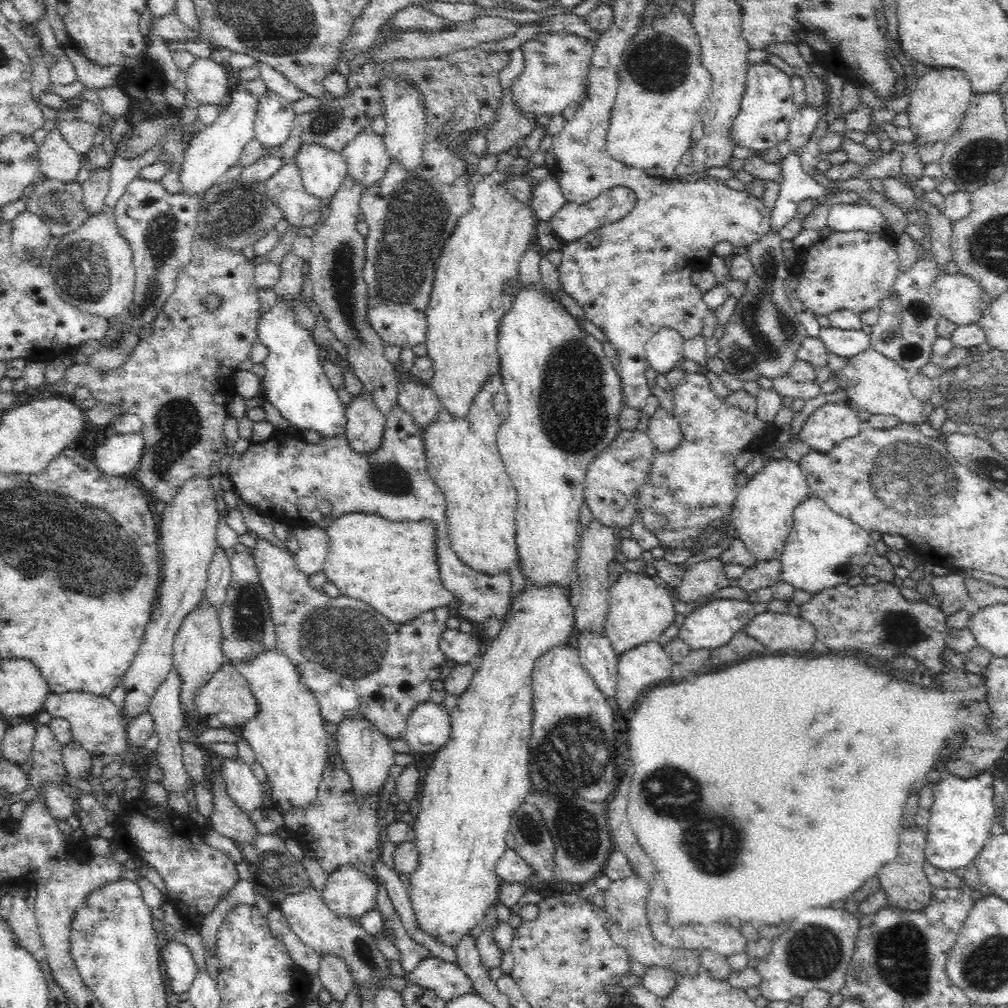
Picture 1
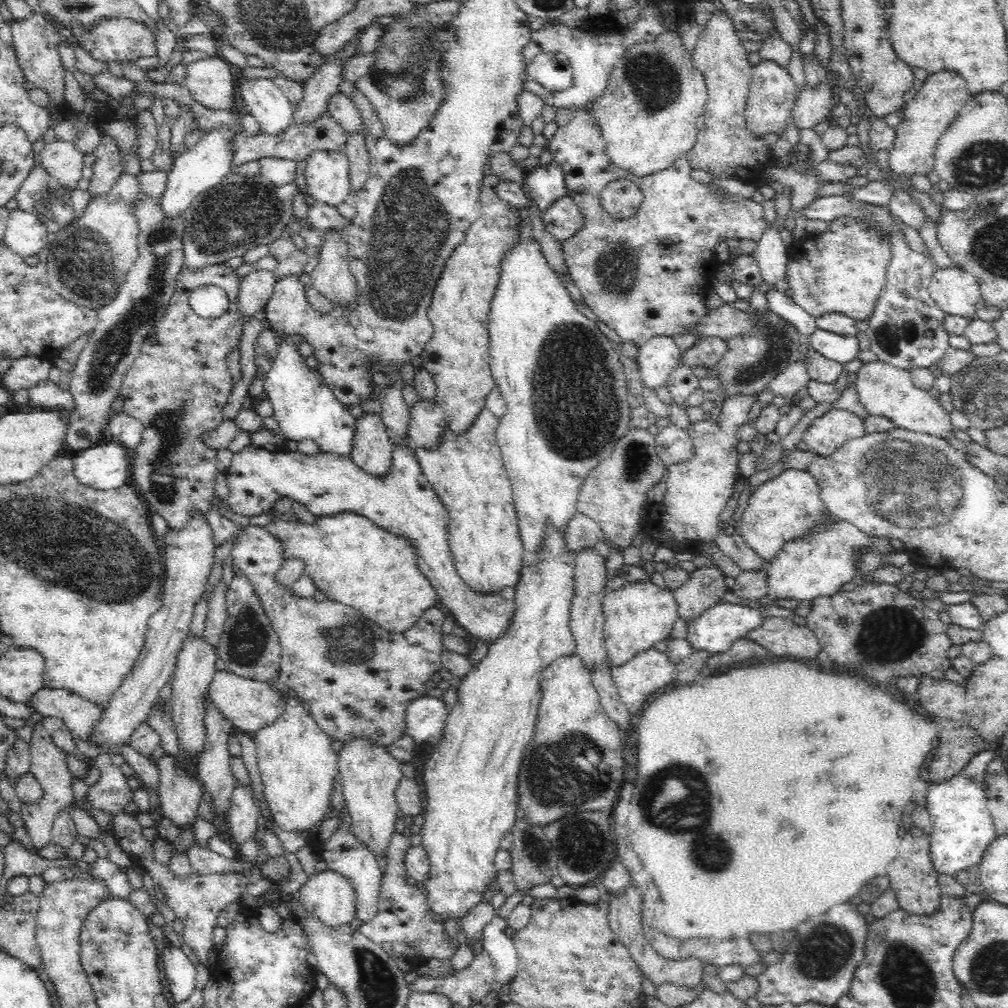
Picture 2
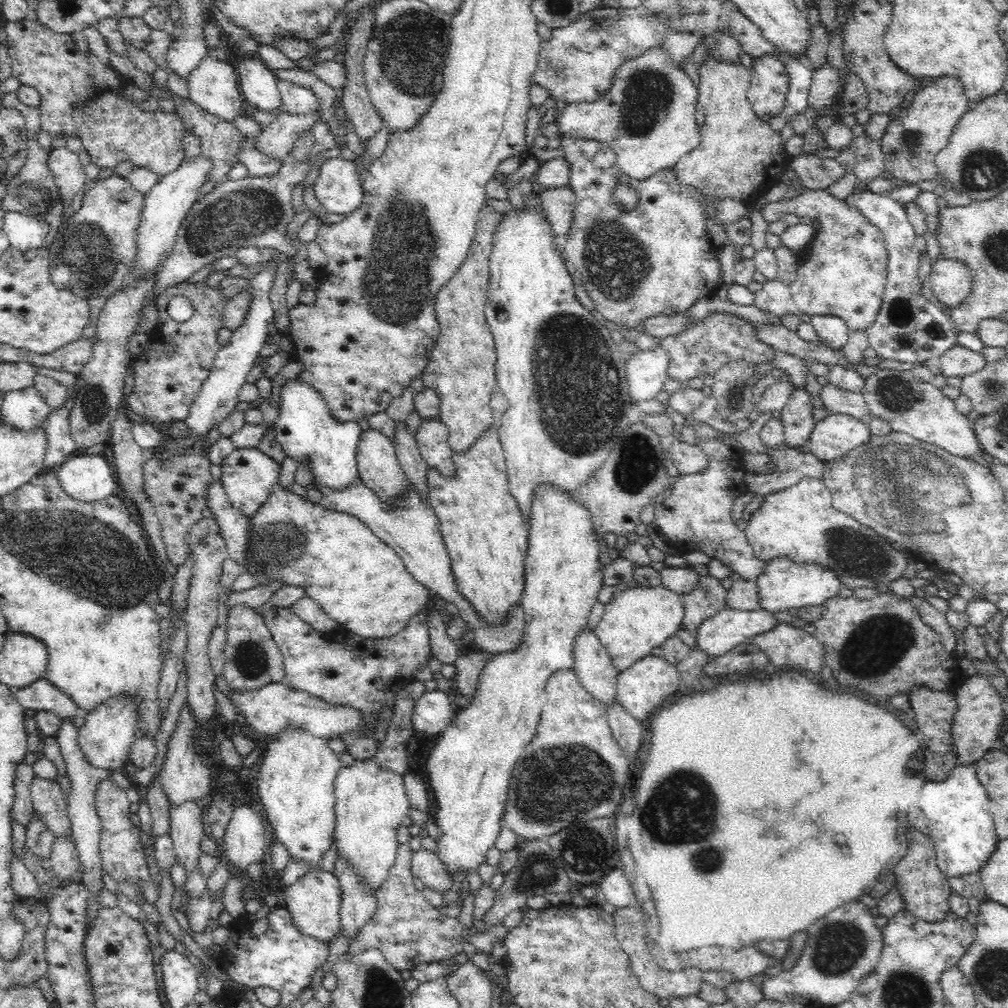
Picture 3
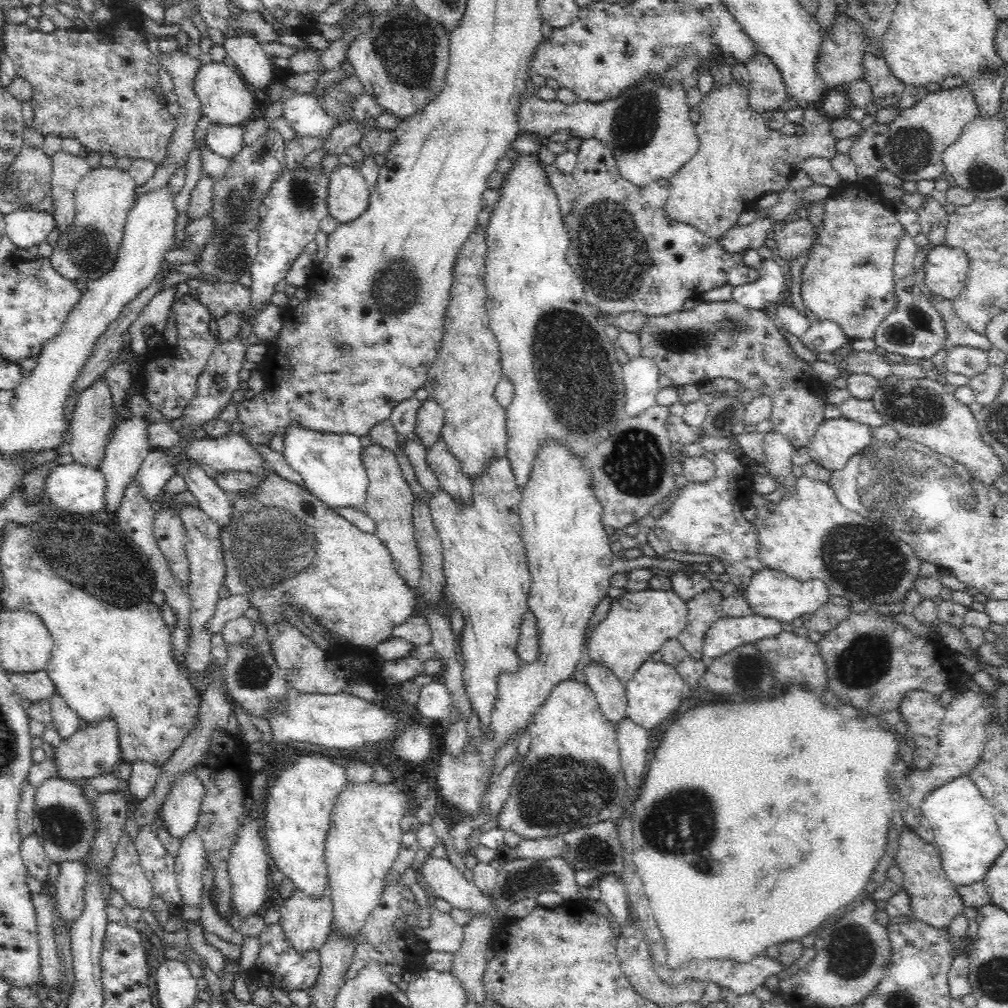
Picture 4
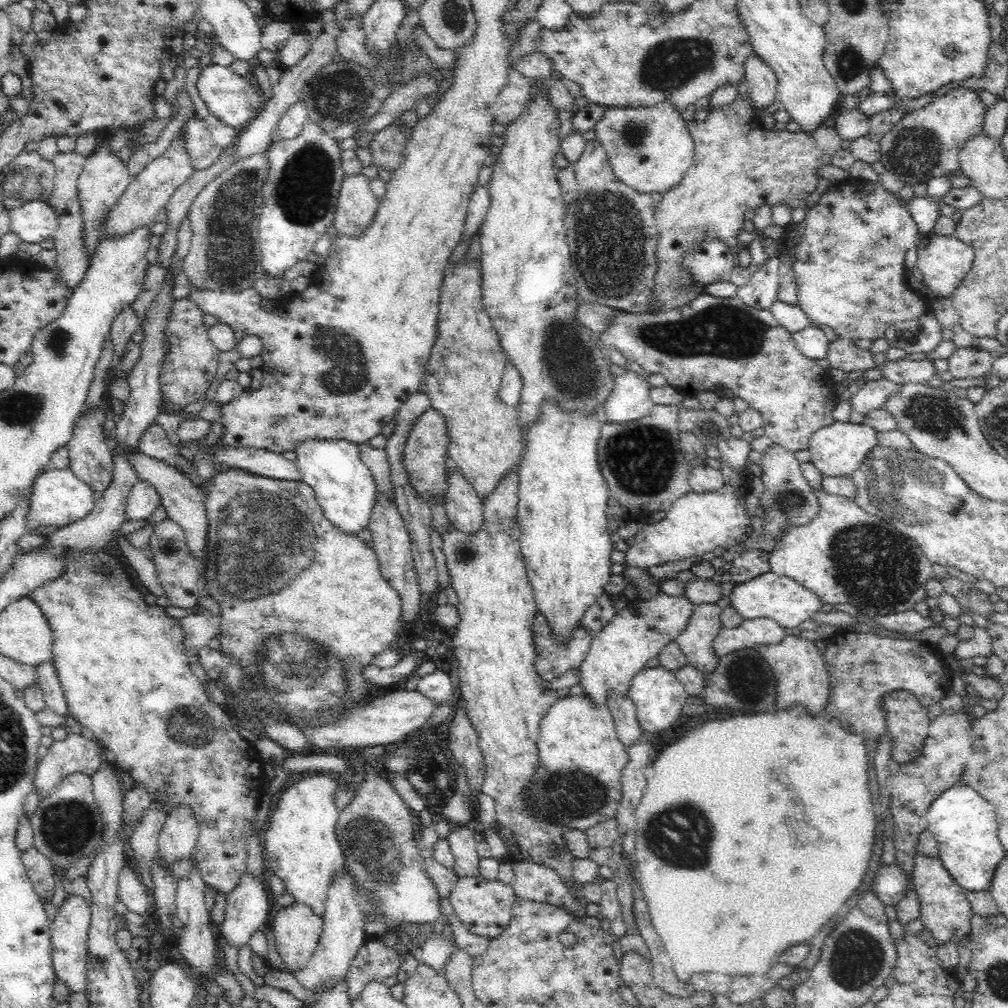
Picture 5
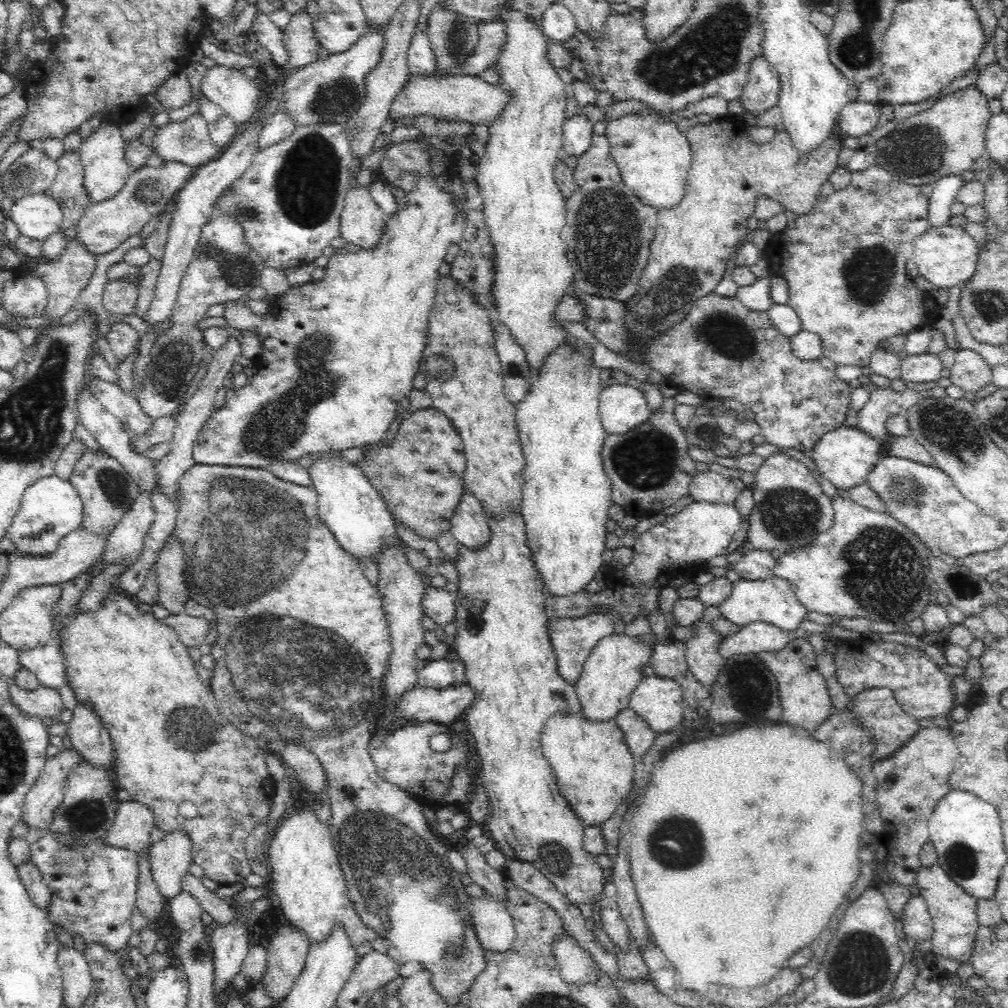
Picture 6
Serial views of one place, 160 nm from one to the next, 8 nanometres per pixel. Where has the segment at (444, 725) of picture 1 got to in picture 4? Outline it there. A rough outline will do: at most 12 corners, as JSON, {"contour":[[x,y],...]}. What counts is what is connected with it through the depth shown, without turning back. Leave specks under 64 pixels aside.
{"contour":[[434,679],[420,690],[419,718],[448,719],[452,698]]}

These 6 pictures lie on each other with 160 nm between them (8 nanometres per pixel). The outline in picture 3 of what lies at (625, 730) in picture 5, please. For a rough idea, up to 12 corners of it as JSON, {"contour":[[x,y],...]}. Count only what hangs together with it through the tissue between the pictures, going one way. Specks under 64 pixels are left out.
{"contour":[[588,628],[574,640],[572,670],[607,707],[619,673]]}

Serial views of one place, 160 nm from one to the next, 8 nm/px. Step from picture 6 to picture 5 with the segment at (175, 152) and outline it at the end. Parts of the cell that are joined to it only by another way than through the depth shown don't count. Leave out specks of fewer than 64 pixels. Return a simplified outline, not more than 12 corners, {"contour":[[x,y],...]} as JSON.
{"contour":[[193,116],[179,134],[194,171],[221,156],[204,119]]}

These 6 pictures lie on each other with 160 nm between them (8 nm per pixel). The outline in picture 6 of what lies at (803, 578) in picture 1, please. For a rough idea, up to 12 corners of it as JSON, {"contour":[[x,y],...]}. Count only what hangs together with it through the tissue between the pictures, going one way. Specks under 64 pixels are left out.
{"contour":[[789,580],[733,582],[720,616],[788,633],[806,619]]}

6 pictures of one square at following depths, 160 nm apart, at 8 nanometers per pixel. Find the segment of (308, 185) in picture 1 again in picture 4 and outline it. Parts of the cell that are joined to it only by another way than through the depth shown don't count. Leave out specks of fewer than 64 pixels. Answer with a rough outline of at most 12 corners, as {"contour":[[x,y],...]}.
{"contour":[[360,169],[330,173],[327,204],[340,225],[362,216],[371,196]]}

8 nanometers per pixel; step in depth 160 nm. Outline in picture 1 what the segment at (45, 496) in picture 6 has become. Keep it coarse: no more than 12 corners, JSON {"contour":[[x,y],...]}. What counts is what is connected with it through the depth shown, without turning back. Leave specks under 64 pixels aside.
{"contour":[[142,432],[114,434],[94,450],[98,469],[122,477],[138,468]]}

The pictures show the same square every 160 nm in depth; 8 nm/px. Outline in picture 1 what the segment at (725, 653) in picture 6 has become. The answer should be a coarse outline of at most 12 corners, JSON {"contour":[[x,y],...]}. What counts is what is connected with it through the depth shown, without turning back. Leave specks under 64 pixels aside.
{"contour":[[748,601],[700,602],[679,637],[691,651],[728,644],[756,615]]}

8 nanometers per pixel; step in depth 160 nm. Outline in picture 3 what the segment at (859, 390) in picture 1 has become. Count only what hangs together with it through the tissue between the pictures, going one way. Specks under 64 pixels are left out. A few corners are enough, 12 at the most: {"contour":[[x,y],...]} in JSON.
{"contour":[[881,369],[869,411],[955,457],[983,457],[967,415],[911,371]]}

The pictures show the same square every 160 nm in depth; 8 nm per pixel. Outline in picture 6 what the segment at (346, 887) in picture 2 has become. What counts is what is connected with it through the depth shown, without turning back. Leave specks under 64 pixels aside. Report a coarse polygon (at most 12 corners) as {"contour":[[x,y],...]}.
{"contour":[[282,926],[267,948],[262,986],[277,1004],[291,991],[311,946]]}

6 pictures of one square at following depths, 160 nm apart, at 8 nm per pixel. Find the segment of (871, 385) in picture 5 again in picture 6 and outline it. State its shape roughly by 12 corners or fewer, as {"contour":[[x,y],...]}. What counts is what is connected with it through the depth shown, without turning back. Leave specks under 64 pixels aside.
{"contour":[[878,387],[861,408],[857,429],[873,436],[885,452],[892,415],[928,397]]}

